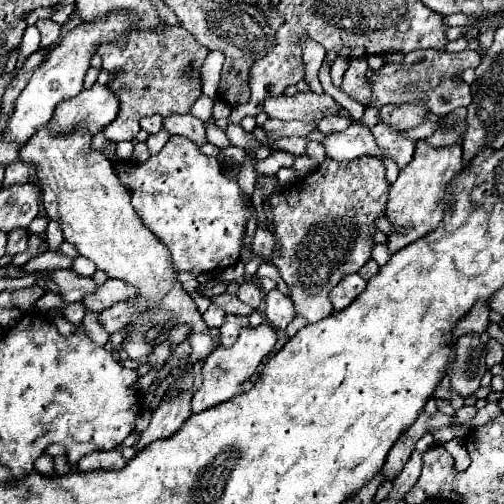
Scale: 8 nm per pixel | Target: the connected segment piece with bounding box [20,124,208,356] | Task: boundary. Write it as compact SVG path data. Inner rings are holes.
M44 124L40 128L40 132L36 132L36 136L32 136L32 140L28 140L28 144L24 144L24 148L20 148L20 160L36 168L36 184L40 186L44 208L46 208L50 218L60 220L64 240L72 242L78 248L80 256L90 258L98 266L98 270L104 270L110 278L120 278L120 280L136 286L138 296L144 296L148 300L148 308L158 310L152 320L144 322L140 318L140 314L136 314L130 320L130 322L138 322L138 328L136 328L136 332L128 334L124 344L122 344L126 354L128 356L148 354L152 350L152 342L146 342L144 334L152 326L160 326L160 324L164 324L172 318L178 318L176 324L188 322L192 326L192 332L204 332L208 326L204 324L204 320L202 320L200 312L196 310L188 292L176 280L176 276L174 276L176 270L170 262L168 248L164 244L160 244L160 240L156 240L156 236L152 236L152 232L146 226L142 226L140 218L136 216L136 210L130 206L130 190L120 184L110 160L102 152L92 150L90 144L92 144L92 134L84 128L84 124L78 124L72 132L66 132L66 134L60 134L60 136L52 134L48 130L48 124Z

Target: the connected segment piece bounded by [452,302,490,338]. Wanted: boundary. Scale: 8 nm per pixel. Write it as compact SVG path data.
M478 302L478 304L472 308L472 312L468 312L468 314L466 314L466 318L462 318L462 320L454 326L452 336L454 336L454 338L458 338L458 336L468 334L468 332L482 334L482 332L486 330L486 326L488 326L488 312L490 312L488 304Z

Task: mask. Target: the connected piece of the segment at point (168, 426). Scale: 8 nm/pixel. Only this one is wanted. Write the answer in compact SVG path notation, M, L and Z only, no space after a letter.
M184 390L184 392L180 392L180 396L176 396L176 400L164 400L156 408L150 426L142 432L142 436L136 444L136 450L142 450L144 446L152 444L154 440L168 438L174 432L178 432L180 426L184 424L184 420L188 416L192 416L192 394L194 394L194 390Z

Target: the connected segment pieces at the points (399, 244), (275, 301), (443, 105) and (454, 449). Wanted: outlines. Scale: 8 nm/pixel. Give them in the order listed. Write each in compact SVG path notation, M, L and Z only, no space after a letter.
M424 138L416 142L416 152L414 152L412 162L400 170L398 180L390 186L390 192L388 192L388 206L386 206L388 220L396 228L410 228L410 232L406 232L406 234L388 236L390 254L402 250L404 246L408 246L408 244L416 242L418 238L436 230L444 212L452 204L452 196L448 194L448 188L450 188L454 176L458 176L462 172L462 168L464 168L464 160L462 160L460 142L456 142L452 146L442 146L442 148L434 148Z
M272 290L264 296L266 302L266 318L272 322L274 328L284 330L296 316L294 308L292 308L292 300L288 296L284 296L280 290Z
M416 50L404 56L404 62L398 64L384 64L378 72L378 80L372 82L372 106L382 108L386 104L404 104L424 98L430 112L438 116L446 116L458 106L468 106L472 102L471 87L464 81L456 82L456 72L466 68L478 68L482 56L474 50L450 53L440 50Z
M450 440L450 442L446 442L444 444L444 448L448 450L448 454L456 460L456 470L464 470L468 464L470 464L470 456L468 456L468 452L466 452L466 448L464 448L464 442L462 440Z

